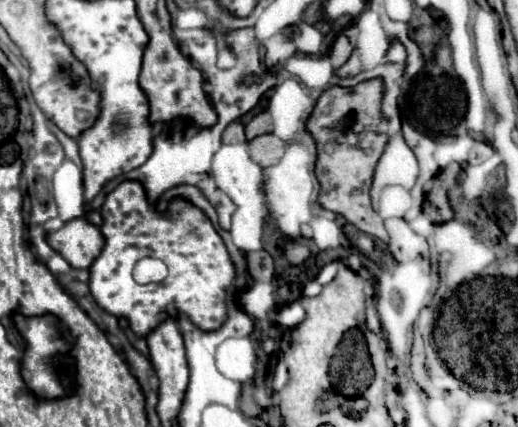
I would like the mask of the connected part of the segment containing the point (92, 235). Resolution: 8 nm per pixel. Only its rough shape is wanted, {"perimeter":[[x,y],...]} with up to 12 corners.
{"perimeter":[[87,217],[47,241],[75,269],[89,269],[105,243]]}

